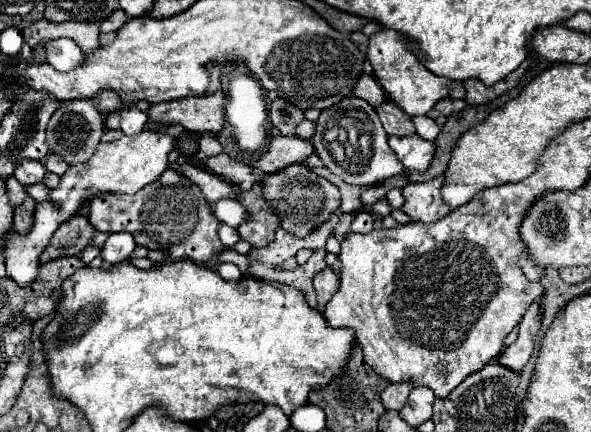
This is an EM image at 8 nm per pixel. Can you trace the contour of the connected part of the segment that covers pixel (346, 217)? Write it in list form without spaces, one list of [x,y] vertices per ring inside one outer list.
[[[352,212],[352,214],[342,214],[342,216],[340,216],[340,222],[338,222],[336,228],[334,228],[338,240],[344,240],[344,238],[350,234],[350,222],[352,222],[352,218],[354,218],[354,212]]]

